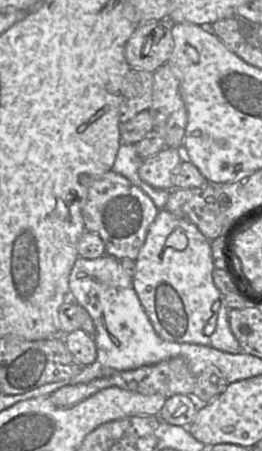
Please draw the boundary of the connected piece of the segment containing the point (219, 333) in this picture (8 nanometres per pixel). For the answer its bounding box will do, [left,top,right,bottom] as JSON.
[133,209,242,353]

